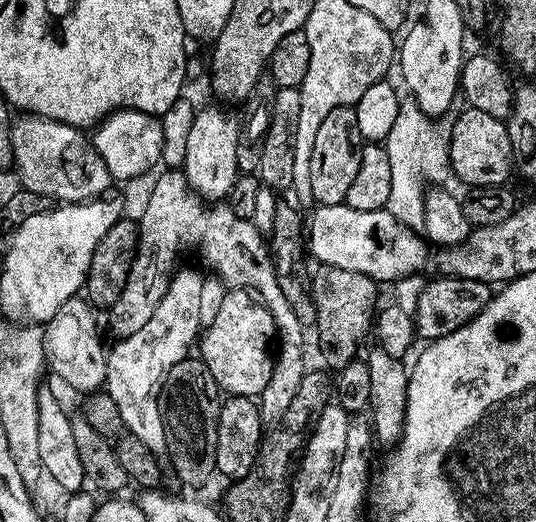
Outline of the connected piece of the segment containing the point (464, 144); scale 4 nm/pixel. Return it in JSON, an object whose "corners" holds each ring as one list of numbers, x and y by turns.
{"corners":[[465,106,461,115,455,116,452,129,452,138,449,141,449,161,451,163,451,174,462,182,473,187,498,187,509,182,508,174,513,174,514,164,512,161,512,146,508,136,507,122,498,117,490,117,490,113,482,113,482,109,474,109]]}

